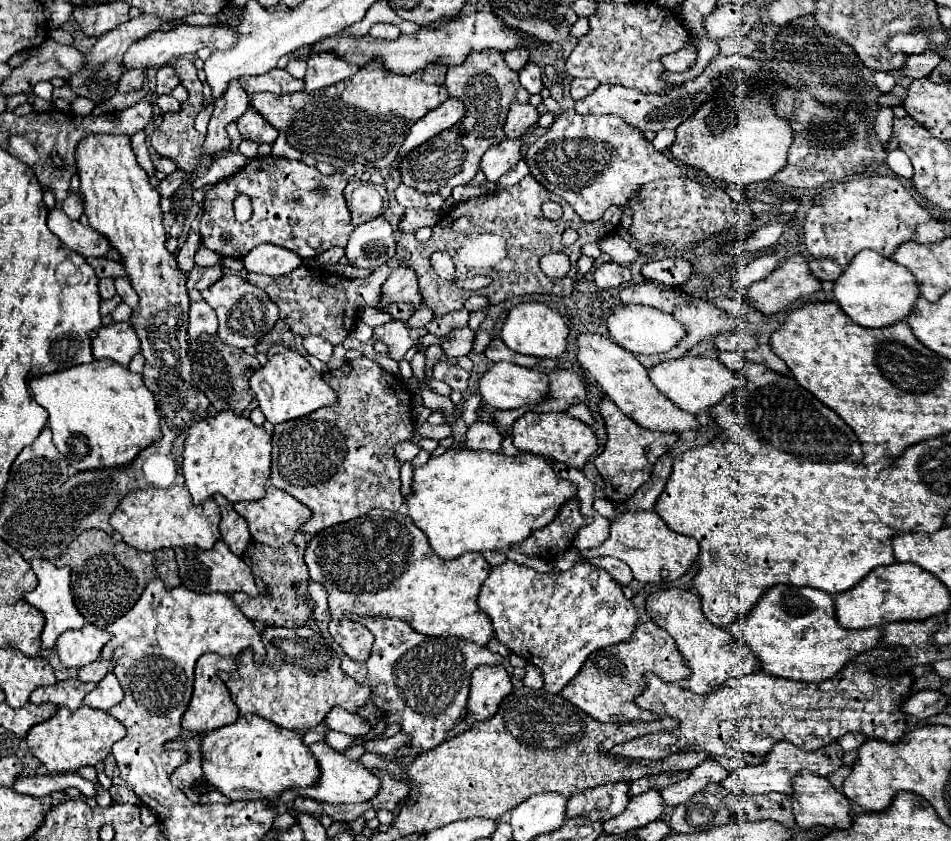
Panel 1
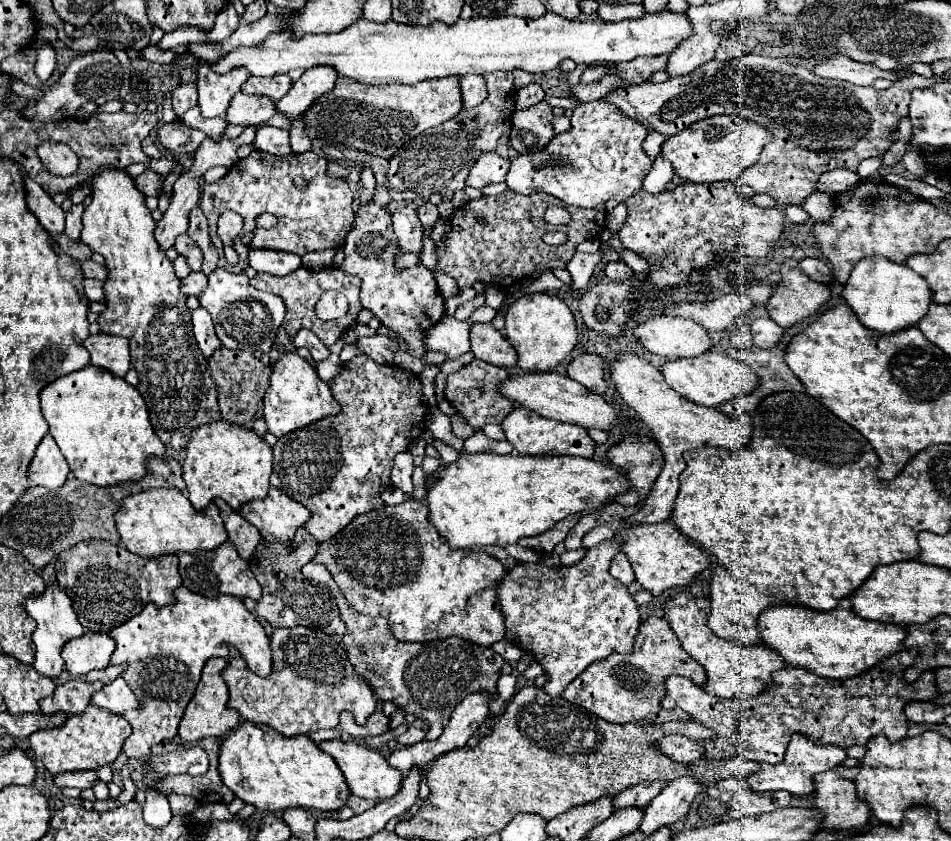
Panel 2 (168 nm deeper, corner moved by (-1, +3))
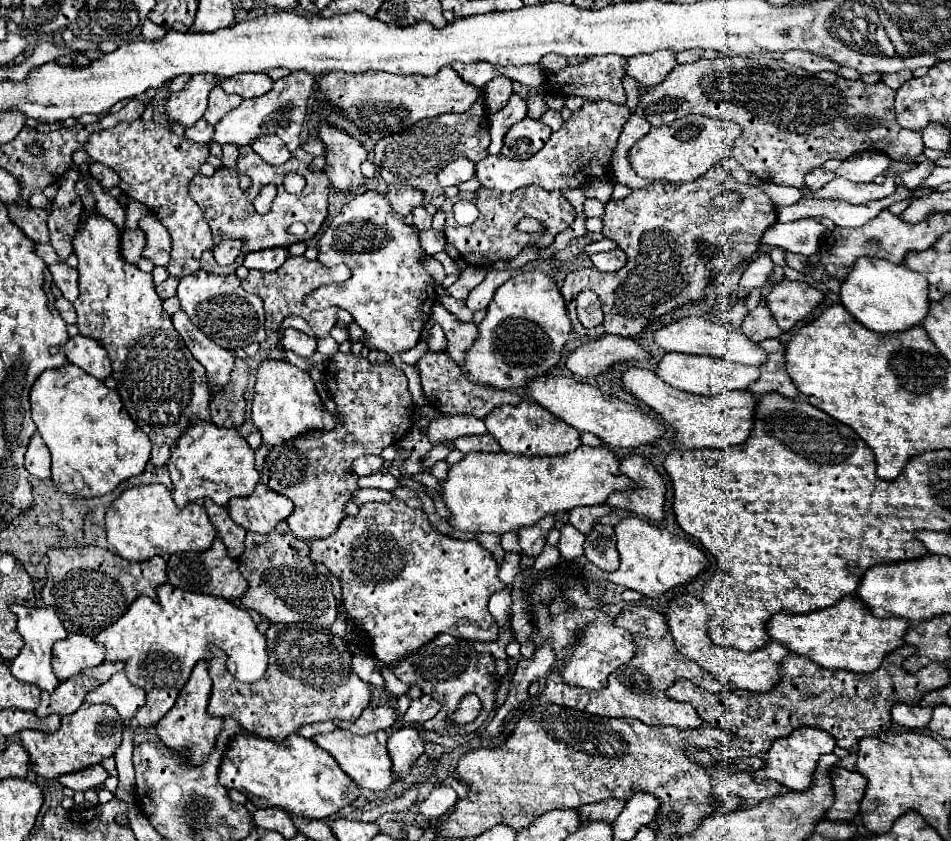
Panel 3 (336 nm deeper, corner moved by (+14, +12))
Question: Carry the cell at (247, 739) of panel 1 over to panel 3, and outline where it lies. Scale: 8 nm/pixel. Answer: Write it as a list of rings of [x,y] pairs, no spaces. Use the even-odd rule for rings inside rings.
[[[247,730],[235,734],[225,748],[219,766],[219,782],[225,788],[243,792],[257,808],[279,806],[307,818],[327,818],[343,806],[353,804],[359,796],[359,788],[341,772],[339,764],[325,750],[317,748],[313,740],[307,740],[297,732],[283,742],[265,740]]]

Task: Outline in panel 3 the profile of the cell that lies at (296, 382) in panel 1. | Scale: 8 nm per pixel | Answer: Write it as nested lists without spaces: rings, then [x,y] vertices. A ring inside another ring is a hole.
[[[263,360],[259,364],[251,418],[263,436],[263,444],[267,446],[277,446],[301,432],[335,428],[335,418],[325,410],[309,374],[283,360]]]

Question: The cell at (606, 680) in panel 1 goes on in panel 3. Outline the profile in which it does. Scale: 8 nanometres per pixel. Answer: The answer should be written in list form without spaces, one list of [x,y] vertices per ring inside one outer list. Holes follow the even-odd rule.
[[[637,604],[627,606],[619,616],[614,618],[614,622],[616,626],[629,630],[633,634],[635,644],[637,644],[637,654],[629,662],[629,666],[623,666],[621,670],[613,672],[613,676],[609,676],[607,686],[603,690],[587,690],[581,686],[569,686],[559,674],[549,674],[547,686],[541,692],[539,700],[541,702],[555,702],[561,706],[585,710],[589,714],[607,716],[607,718],[631,716],[631,718],[637,718],[645,724],[671,724],[677,728],[701,726],[703,720],[697,716],[697,712],[691,708],[691,704],[671,702],[665,696],[665,690],[669,688],[669,684],[673,684],[677,678],[687,678],[709,692],[727,692],[727,690],[731,690],[731,686],[719,684],[699,664],[695,664],[693,660],[679,654],[675,644],[673,644],[673,638],[669,634],[669,628],[665,624],[665,616],[655,612],[653,608],[645,608],[645,606],[637,606]]]

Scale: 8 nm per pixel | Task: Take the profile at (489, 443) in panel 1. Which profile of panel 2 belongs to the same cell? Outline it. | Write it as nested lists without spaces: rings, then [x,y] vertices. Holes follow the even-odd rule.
[[[474,433],[464,441],[464,447],[468,453],[498,453],[498,455],[508,455],[512,453],[512,445],[508,441],[494,441],[488,439],[484,433]]]

